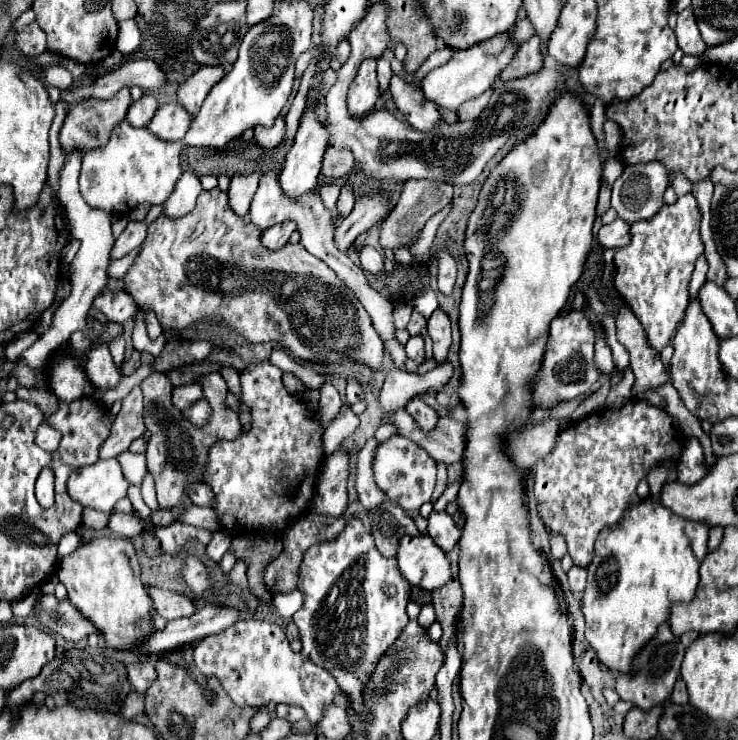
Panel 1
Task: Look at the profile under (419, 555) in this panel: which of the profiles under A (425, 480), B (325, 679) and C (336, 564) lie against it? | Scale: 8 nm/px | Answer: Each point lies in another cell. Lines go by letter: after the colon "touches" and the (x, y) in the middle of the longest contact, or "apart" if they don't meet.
A: apart
B: apart
C: touches (402, 573)

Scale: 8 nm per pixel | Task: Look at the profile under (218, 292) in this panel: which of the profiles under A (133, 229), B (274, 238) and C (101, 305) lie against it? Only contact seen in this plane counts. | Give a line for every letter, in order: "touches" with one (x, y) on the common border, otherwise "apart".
A: touches (146, 234)
B: touches (269, 248)
C: touches (132, 298)

